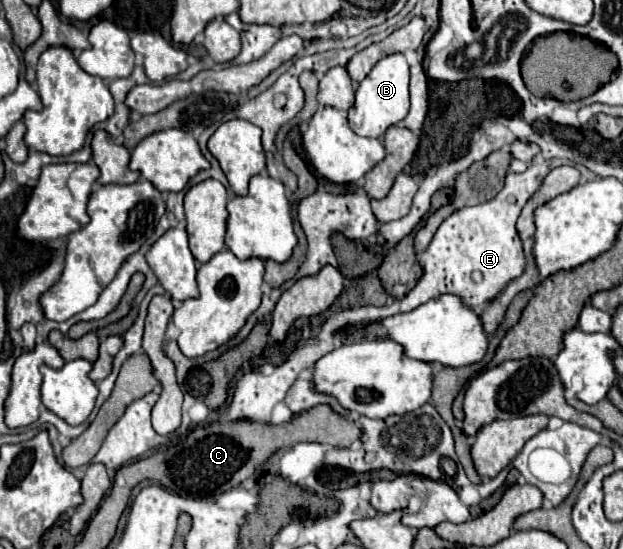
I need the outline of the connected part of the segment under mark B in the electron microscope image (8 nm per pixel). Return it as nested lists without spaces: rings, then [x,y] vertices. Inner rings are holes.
[[[403,54],[381,58],[355,92],[355,104],[349,108],[349,126],[359,136],[381,138],[387,128],[399,124],[409,112],[409,64]]]

